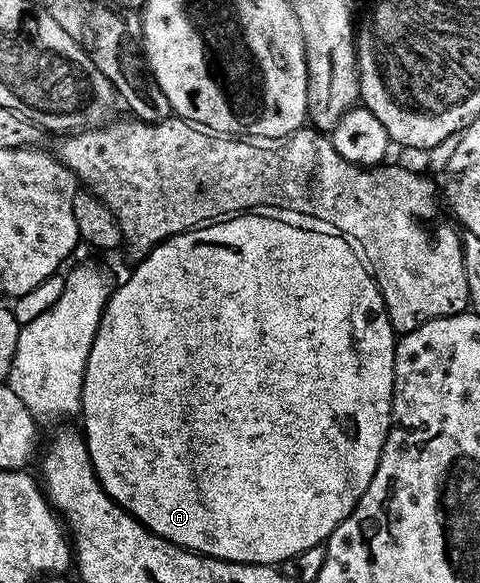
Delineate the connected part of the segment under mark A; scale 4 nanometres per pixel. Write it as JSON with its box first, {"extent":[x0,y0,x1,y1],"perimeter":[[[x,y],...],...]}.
{"extent":[81,212,396,566],"perimeter":[[[251,212],[237,214],[229,219],[230,234],[221,225],[201,226],[199,230],[189,230],[183,234],[172,236],[166,242],[155,246],[145,258],[137,263],[138,266],[126,278],[122,287],[111,293],[108,304],[102,313],[100,328],[96,328],[96,340],[92,340],[92,352],[88,352],[88,364],[84,368],[84,388],[82,389],[82,418],[81,433],[86,439],[88,456],[92,460],[94,474],[100,480],[104,492],[116,503],[122,506],[140,524],[144,524],[156,536],[168,540],[172,544],[191,550],[194,554],[206,554],[209,558],[219,558],[229,562],[255,562],[258,566],[281,564],[288,560],[288,556],[296,556],[296,552],[304,552],[304,548],[321,546],[329,538],[330,533],[346,519],[356,508],[360,496],[372,484],[372,476],[378,467],[386,437],[390,431],[390,409],[394,399],[394,347],[396,345],[396,331],[390,322],[386,305],[382,299],[380,288],[376,284],[370,268],[362,263],[360,256],[352,252],[352,244],[344,240],[344,236],[334,234],[334,230],[325,230],[300,220],[288,220],[286,214],[273,212]]]}

